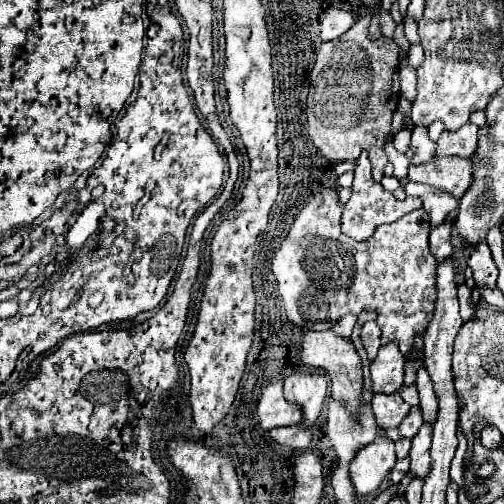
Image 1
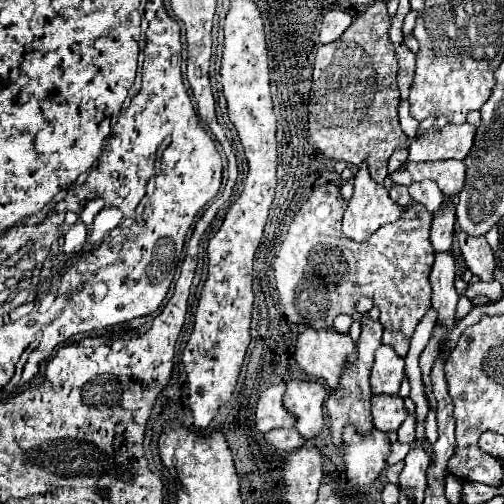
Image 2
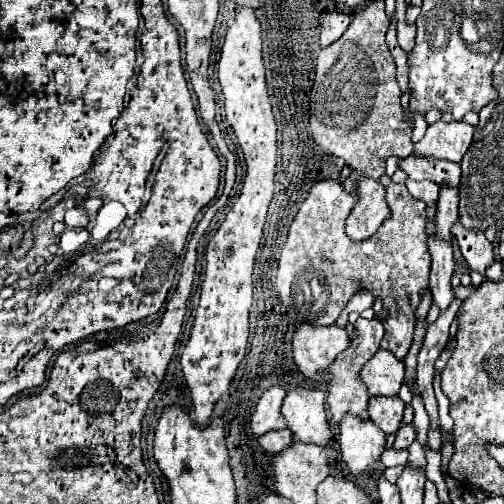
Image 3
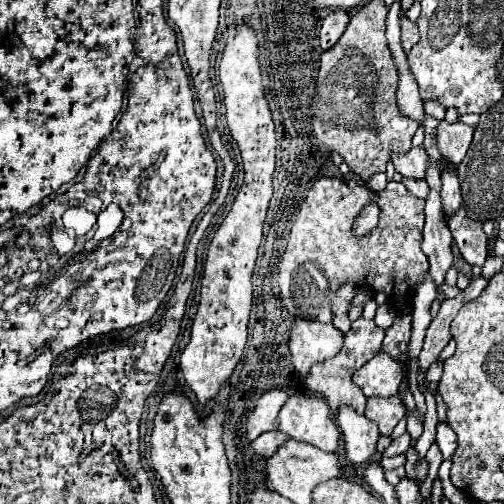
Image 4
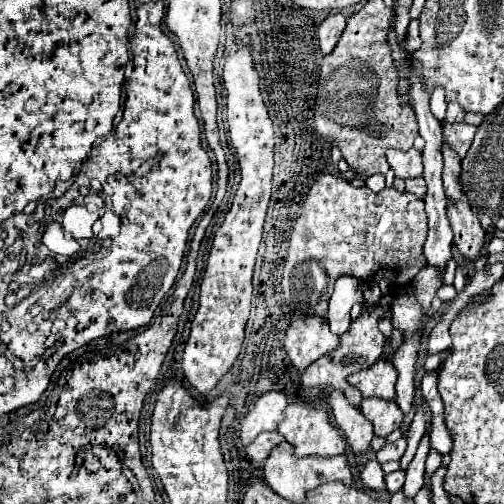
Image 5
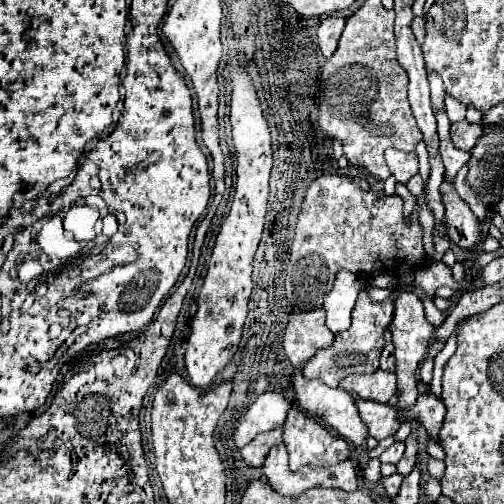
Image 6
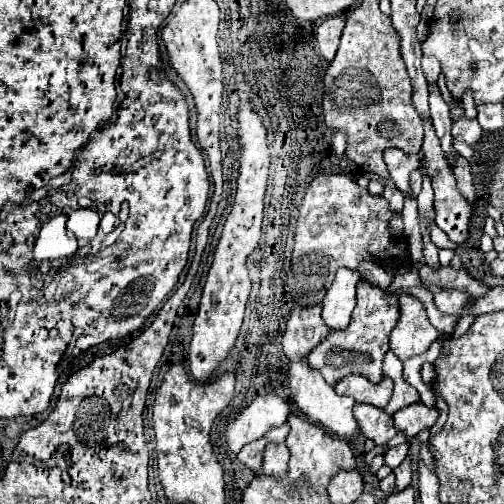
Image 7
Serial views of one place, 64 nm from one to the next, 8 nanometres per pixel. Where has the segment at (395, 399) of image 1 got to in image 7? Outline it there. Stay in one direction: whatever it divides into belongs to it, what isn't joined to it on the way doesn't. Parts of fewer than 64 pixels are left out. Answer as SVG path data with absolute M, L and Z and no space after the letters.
M356 404L354 406L354 418L362 430L362 434L376 444L384 444L394 436L394 426L390 414L386 414L382 408L376 408L372 404Z

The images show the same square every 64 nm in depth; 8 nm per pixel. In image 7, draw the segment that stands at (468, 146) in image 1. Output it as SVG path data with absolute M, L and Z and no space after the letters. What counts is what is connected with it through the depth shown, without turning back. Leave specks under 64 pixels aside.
M460 118L452 124L452 138L454 140L464 140L468 146L476 146L480 136L482 136L482 128L478 124L478 120L468 120L468 118Z

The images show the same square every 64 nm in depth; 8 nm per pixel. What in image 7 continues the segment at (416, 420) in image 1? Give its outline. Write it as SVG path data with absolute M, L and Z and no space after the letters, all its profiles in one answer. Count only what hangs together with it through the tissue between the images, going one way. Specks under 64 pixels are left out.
M400 444L400 446L388 448L388 452L384 454L384 460L386 460L386 464L388 464L388 466L396 468L396 466L398 466L398 464L404 460L406 452L408 452L408 444Z

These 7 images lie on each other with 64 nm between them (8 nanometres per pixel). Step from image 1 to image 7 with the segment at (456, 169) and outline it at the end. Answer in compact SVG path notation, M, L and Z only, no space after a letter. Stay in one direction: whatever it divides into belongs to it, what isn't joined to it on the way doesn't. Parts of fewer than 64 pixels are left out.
M386 148L384 150L384 162L386 162L390 178L394 180L398 190L410 192L408 180L410 180L410 174L420 166L418 154L406 154L398 148Z

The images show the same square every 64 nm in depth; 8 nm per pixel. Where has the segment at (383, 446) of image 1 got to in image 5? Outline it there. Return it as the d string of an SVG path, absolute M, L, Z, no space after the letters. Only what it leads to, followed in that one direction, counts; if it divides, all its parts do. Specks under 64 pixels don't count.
M328 392L328 398L324 402L326 402L324 406L330 410L336 426L346 436L346 442L352 448L352 452L356 456L360 456L366 450L370 450L370 442L374 438L372 422L368 418L364 418L364 414L358 408L348 404L342 392Z

